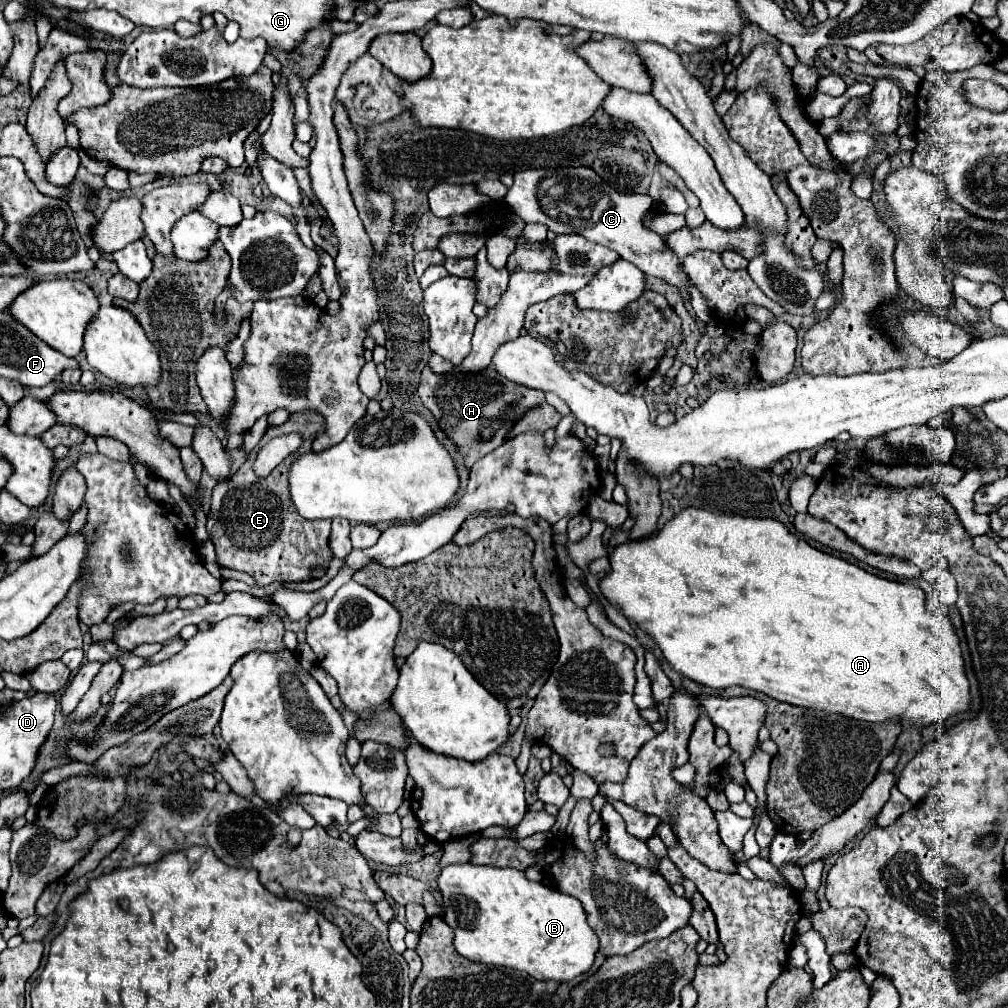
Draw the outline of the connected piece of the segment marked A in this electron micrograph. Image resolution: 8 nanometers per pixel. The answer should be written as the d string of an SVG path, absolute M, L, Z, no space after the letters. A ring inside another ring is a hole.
M687 507L671 521L667 521L653 539L641 539L641 543L621 543L611 549L609 555L611 571L607 571L599 579L601 597L615 609L619 609L629 621L635 621L641 631L645 631L653 643L661 649L665 661L679 675L693 679L711 689L725 689L731 685L741 685L747 689L761 691L777 701L809 707L813 711L829 711L841 713L851 719L881 723L885 719L901 719L907 725L931 725L941 723L957 713L963 713L969 707L969 681L963 671L963 657L959 639L949 617L943 615L927 615L925 597L919 587L913 583L899 583L867 573L865 569L847 563L839 557L827 555L797 535L793 535L781 521L777 519L755 519L741 515L719 515L711 511L703 511L697 507Z

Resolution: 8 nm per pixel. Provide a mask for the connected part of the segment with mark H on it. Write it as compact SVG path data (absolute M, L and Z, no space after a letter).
M427 365L421 371L421 383L417 387L419 397L427 409L435 415L439 427L457 443L465 453L465 465L471 467L475 461L497 449L507 441L513 425L533 407L545 401L545 393L537 389L519 387L513 381L495 381L493 369L479 373L451 371L451 375L437 375Z

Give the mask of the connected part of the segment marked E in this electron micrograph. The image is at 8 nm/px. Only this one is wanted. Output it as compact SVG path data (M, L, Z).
M297 411L283 425L269 427L255 451L247 457L241 469L221 483L211 493L211 511L207 515L207 533L215 545L217 561L223 567L243 571L255 579L259 587L267 587L273 581L311 581L309 571L327 567L333 561L329 547L331 519L301 519L293 503L289 503L289 467L297 461L297 451L283 459L267 477L259 477L253 471L257 453L275 437L285 433L301 433L303 445L299 451L309 453L311 443L325 431L325 417L317 411Z

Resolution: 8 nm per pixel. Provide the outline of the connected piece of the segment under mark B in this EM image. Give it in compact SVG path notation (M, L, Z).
M449 865L441 871L439 879L443 919L455 931L455 949L471 961L493 963L527 971L537 981L569 981L585 973L595 959L599 939L587 925L587 915L577 899L551 889L543 883L529 881L525 873L517 869L497 869L489 865Z

